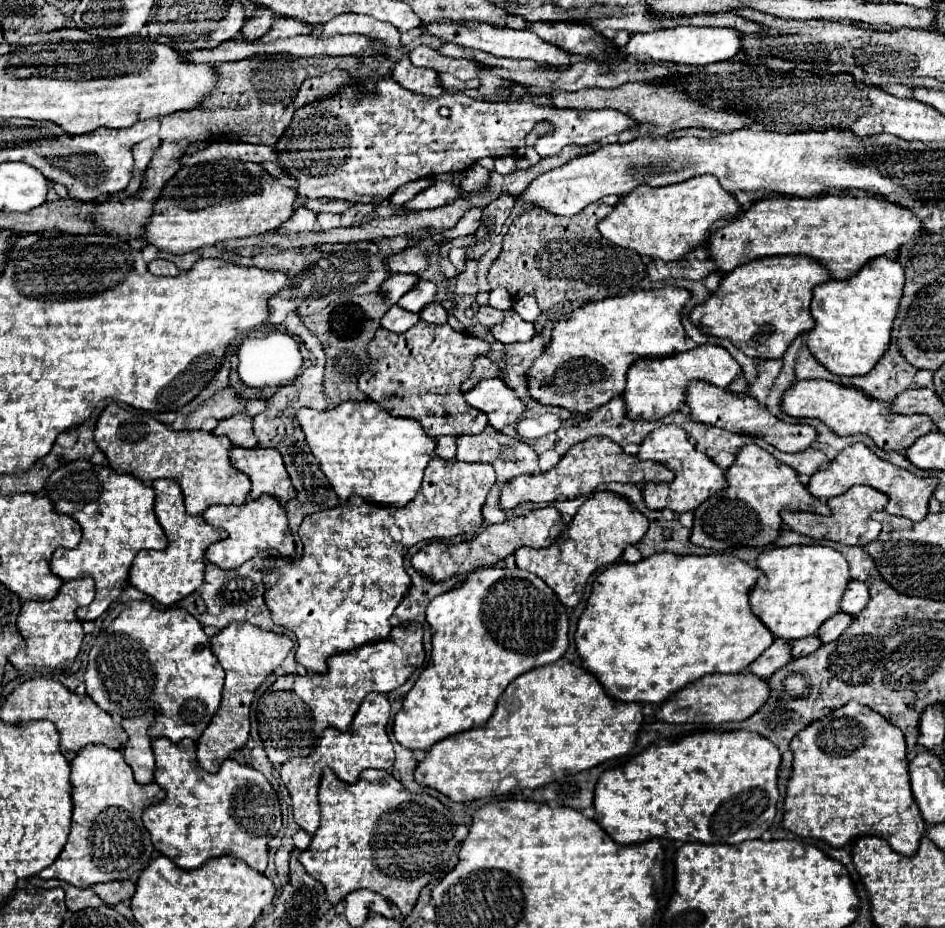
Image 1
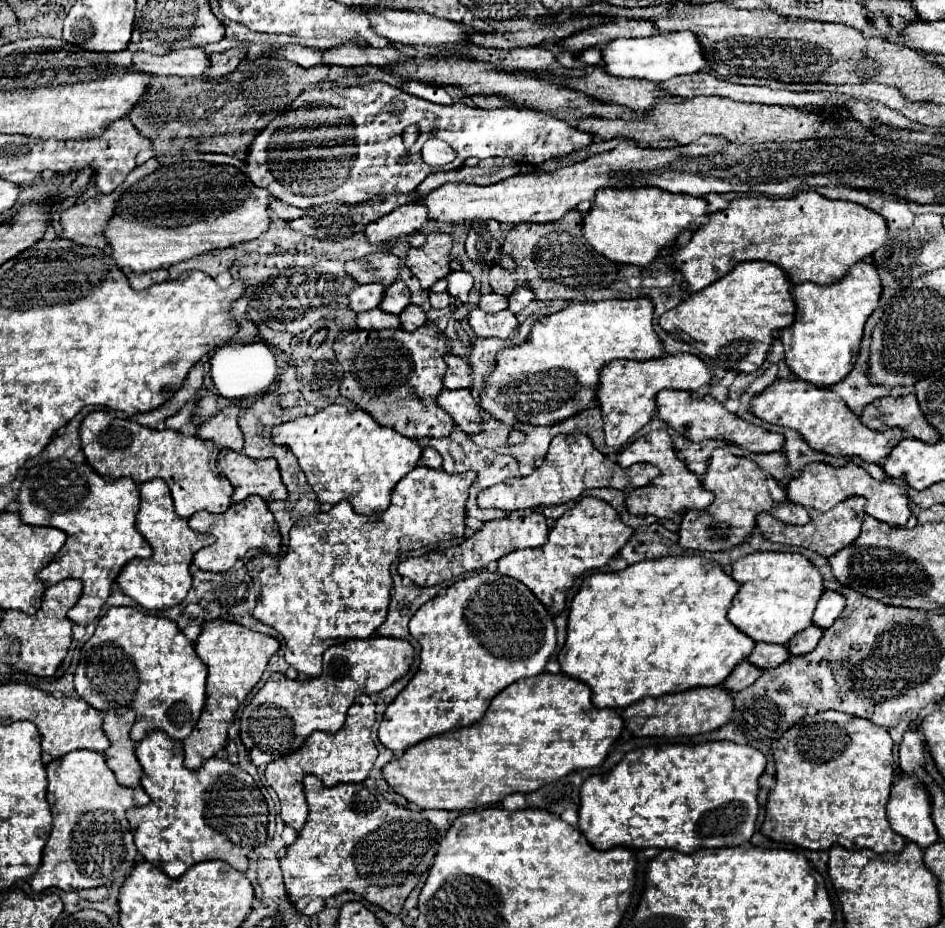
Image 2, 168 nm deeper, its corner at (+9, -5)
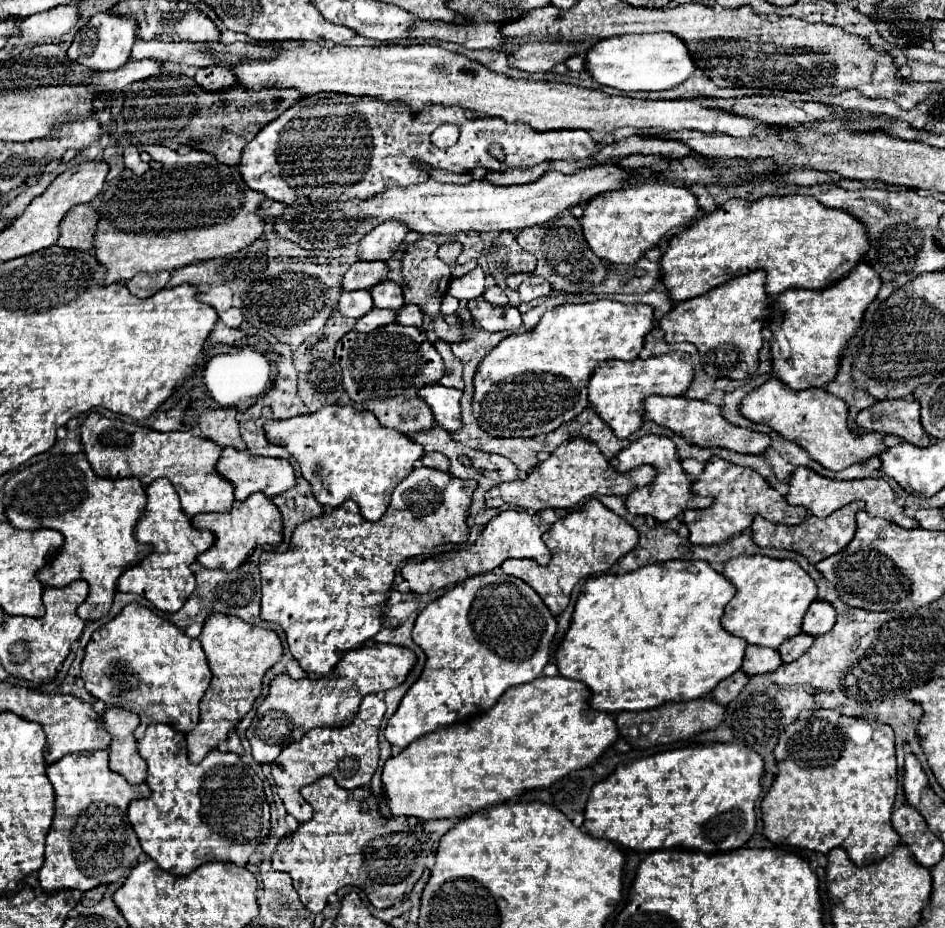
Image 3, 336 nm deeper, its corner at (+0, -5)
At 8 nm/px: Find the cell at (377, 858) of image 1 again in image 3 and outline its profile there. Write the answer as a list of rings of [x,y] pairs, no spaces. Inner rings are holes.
[[[333,777],[317,779],[301,793],[313,807],[313,819],[281,839],[273,853],[273,867],[291,875],[299,899],[309,911],[323,911],[327,897],[349,885],[359,887],[377,909],[409,899],[423,871],[435,863],[435,843],[425,833],[423,821],[417,817],[383,817],[371,789],[347,791]]]

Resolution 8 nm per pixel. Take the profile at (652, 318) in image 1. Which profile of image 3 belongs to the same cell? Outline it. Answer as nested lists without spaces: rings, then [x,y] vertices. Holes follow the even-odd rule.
[[[603,299],[579,305],[561,305],[547,311],[533,331],[505,337],[489,355],[485,355],[473,379],[473,413],[481,427],[495,437],[547,435],[589,407],[587,385],[595,367],[607,359],[637,359],[645,347],[645,335],[651,331],[651,327],[653,307],[649,305],[623,305],[619,301]]]

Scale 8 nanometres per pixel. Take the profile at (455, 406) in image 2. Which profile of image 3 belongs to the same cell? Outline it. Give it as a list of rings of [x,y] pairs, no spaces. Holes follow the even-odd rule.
[[[431,385],[423,389],[423,399],[427,399],[427,405],[433,409],[437,423],[447,431],[463,429],[461,397],[463,397],[463,391],[449,389],[443,385]]]

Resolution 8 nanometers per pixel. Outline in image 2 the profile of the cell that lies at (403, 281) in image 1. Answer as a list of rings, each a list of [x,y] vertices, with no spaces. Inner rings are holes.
[[[378,283],[356,285],[356,289],[352,289],[352,293],[348,295],[348,307],[354,313],[370,311],[370,309],[374,309],[374,307],[380,305],[382,295],[384,295],[384,287],[378,285]]]

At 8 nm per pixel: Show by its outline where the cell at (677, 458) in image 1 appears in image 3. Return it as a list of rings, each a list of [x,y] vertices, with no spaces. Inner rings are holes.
[[[645,435],[645,437],[637,439],[635,443],[631,443],[629,447],[625,447],[617,455],[617,471],[631,471],[641,465],[653,465],[657,469],[657,479],[653,483],[645,485],[643,489],[635,489],[627,495],[625,505],[631,511],[631,515],[651,515],[657,521],[671,521],[673,517],[681,515],[687,509],[705,509],[705,507],[713,505],[713,501],[715,501],[713,497],[699,497],[693,493],[693,489],[691,489],[693,481],[683,471],[681,459],[677,455],[677,447],[669,437]]]

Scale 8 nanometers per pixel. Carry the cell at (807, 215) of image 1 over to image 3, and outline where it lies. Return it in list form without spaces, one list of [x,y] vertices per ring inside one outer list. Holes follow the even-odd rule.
[[[777,195],[761,197],[747,203],[745,199],[729,199],[721,203],[715,213],[703,215],[689,229],[673,237],[669,249],[661,259],[663,283],[669,289],[669,297],[673,301],[685,301],[693,299],[695,295],[703,295],[713,287],[719,287],[749,271],[763,269],[767,273],[765,287],[769,291],[777,289],[777,293],[769,295],[779,295],[781,291],[791,287],[823,289],[851,273],[861,257],[869,251],[869,247],[869,231],[855,215],[849,215],[843,209],[825,207],[811,195]]]

